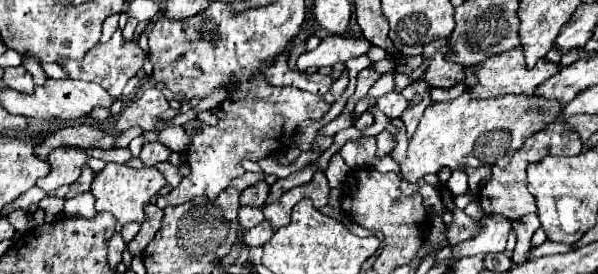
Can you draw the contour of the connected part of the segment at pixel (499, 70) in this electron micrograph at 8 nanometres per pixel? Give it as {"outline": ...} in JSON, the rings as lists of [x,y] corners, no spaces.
{"outline":[[[518,47],[518,49],[512,49],[512,51],[506,51],[502,55],[494,55],[494,57],[486,59],[486,63],[482,63],[476,69],[478,85],[472,89],[472,97],[476,97],[476,99],[494,99],[494,97],[508,95],[508,93],[532,95],[536,91],[536,87],[540,83],[544,83],[546,79],[550,79],[552,75],[556,75],[556,71],[560,71],[560,63],[554,63],[554,61],[548,61],[548,59],[540,59],[532,69],[526,67],[522,47]]]}

